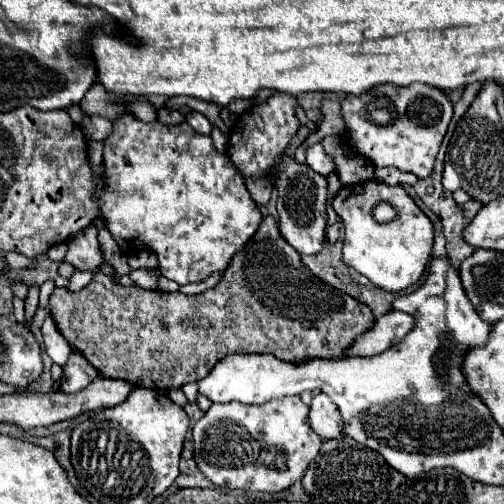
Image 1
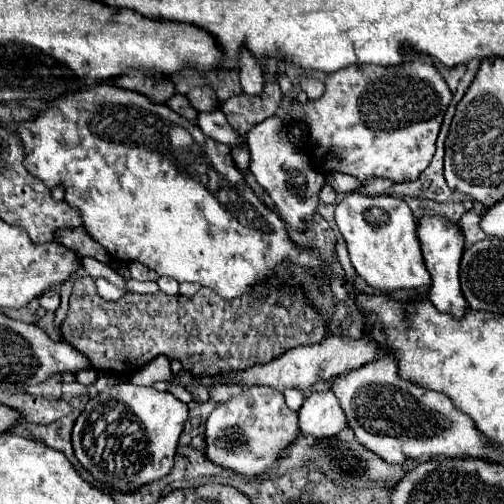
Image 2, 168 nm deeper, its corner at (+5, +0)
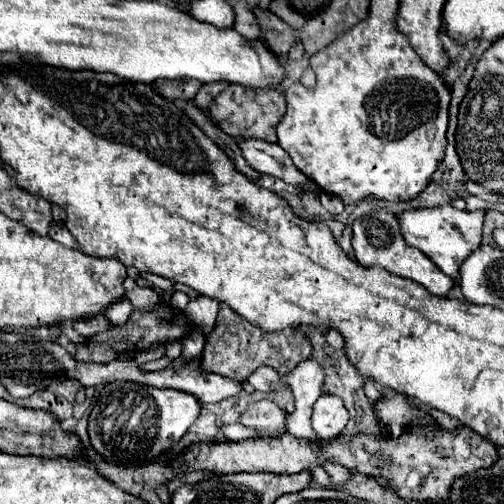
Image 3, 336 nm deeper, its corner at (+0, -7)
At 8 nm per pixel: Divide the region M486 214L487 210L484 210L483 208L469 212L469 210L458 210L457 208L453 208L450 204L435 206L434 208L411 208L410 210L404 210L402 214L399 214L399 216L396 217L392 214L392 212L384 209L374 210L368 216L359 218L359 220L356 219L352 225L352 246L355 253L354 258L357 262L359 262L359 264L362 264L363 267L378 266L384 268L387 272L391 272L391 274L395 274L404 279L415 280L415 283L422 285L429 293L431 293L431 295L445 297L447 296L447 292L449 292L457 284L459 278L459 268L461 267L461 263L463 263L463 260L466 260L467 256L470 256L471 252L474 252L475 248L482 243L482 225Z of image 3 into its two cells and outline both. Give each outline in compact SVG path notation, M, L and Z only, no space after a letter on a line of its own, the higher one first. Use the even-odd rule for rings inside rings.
M444 204L434 208L404 210L396 218L403 241L408 246L421 250L440 271L457 282L461 263L482 243L482 225L486 214L487 210L483 208L469 212L469 210L458 210L450 204Z
M384 209L374 210L368 216L356 219L352 225L352 232L354 258L363 267L378 266L404 279L415 280L415 283L422 285L431 295L438 297L447 296L447 292L456 286L457 282L440 271L421 250L408 246L403 241L398 220L392 212Z

